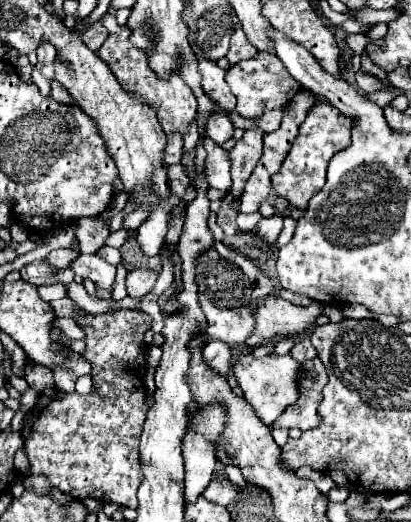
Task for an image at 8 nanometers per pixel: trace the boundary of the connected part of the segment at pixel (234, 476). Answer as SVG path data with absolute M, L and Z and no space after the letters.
M227 465L224 468L224 472L231 482L240 486L243 490L247 488L247 482L245 481L245 479L241 475L240 470L237 467L233 465Z

